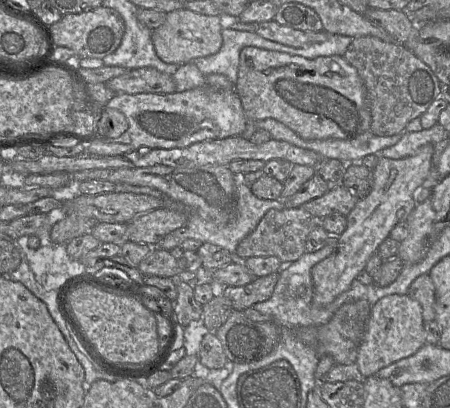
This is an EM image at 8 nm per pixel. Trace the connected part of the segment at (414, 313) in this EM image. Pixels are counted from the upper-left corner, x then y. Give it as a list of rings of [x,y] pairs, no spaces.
[[[388,295],[372,305],[356,364],[365,378],[375,376],[380,369],[413,355],[425,343],[426,331],[419,302],[408,295]]]

